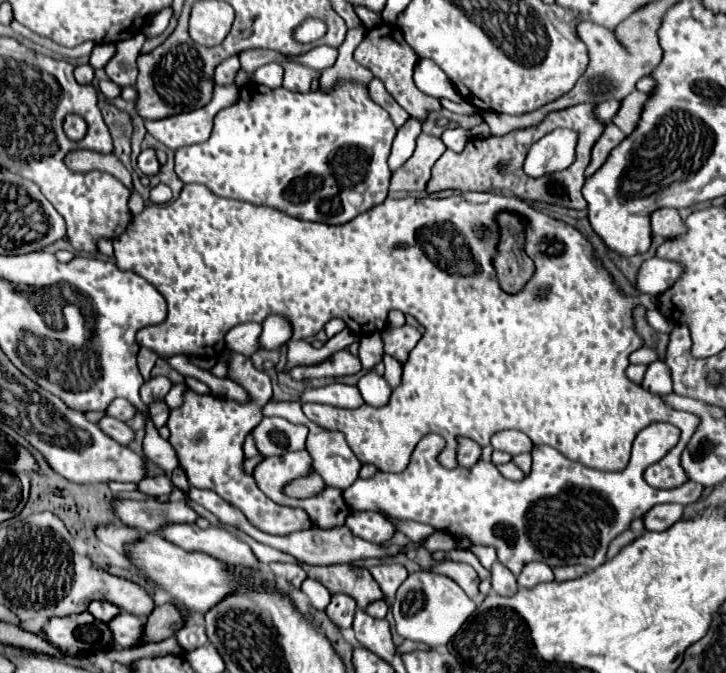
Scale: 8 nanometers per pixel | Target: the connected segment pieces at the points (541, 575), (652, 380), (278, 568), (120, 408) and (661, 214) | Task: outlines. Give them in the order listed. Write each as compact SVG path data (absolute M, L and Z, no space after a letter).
M531 562L531 564L527 564L523 568L523 572L519 574L519 578L517 578L519 586L523 586L523 588L533 588L533 586L537 586L541 582L551 582L551 580L553 580L553 572L543 562Z
M649 364L641 386L655 394L671 394L671 370L667 370L667 364Z
M271 564L269 568L277 580L287 580L295 588L301 588L303 581L307 578L305 570L297 564Z
M115 398L115 400L111 402L111 406L107 408L107 414L109 414L109 416L113 416L113 418L117 418L117 420L127 422L129 418L133 418L133 416L137 414L137 410L135 410L135 406L131 406L131 404L129 404L129 400Z
M669 208L657 210L651 216L651 226L653 226L653 234L659 234L665 238L675 238L685 232L685 224L678 210L669 210Z

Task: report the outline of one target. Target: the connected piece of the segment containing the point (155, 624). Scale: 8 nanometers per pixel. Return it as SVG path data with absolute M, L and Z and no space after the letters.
M175 604L157 606L151 612L151 616L147 618L143 638L147 642L159 642L159 640L171 638L179 628L183 628L183 624L185 624L185 620Z

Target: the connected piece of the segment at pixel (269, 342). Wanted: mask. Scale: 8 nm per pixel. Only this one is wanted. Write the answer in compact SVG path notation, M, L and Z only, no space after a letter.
M269 316L262 323L262 332L259 342L263 348L273 350L277 346L283 346L291 338L291 324L287 324L285 316Z

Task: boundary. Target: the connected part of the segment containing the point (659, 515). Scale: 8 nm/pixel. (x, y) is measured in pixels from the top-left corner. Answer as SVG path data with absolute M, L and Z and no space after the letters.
M659 504L659 506L653 506L645 516L643 516L643 522L645 522L645 528L647 530L667 530L669 526L673 526L683 514L683 506L679 504Z

